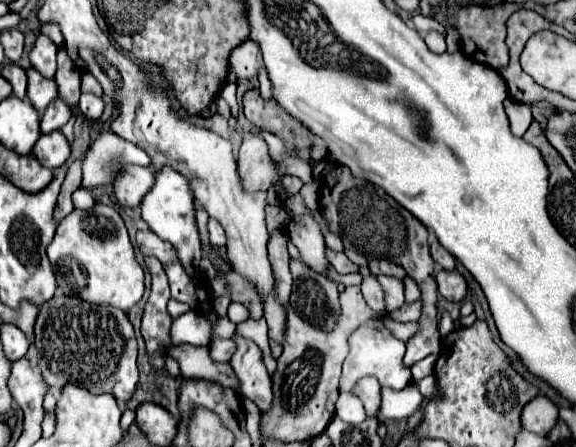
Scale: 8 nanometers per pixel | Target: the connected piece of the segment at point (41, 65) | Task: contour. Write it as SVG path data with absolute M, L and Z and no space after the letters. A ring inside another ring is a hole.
M40 34L36 38L32 50L28 52L32 68L36 68L44 78L54 80L54 74L56 74L56 52L58 52L58 46L48 36Z

